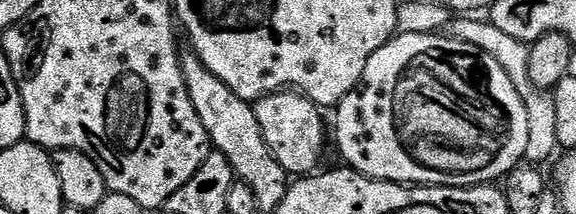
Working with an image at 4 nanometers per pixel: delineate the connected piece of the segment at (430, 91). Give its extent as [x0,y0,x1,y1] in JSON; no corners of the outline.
[335,34,527,186]

